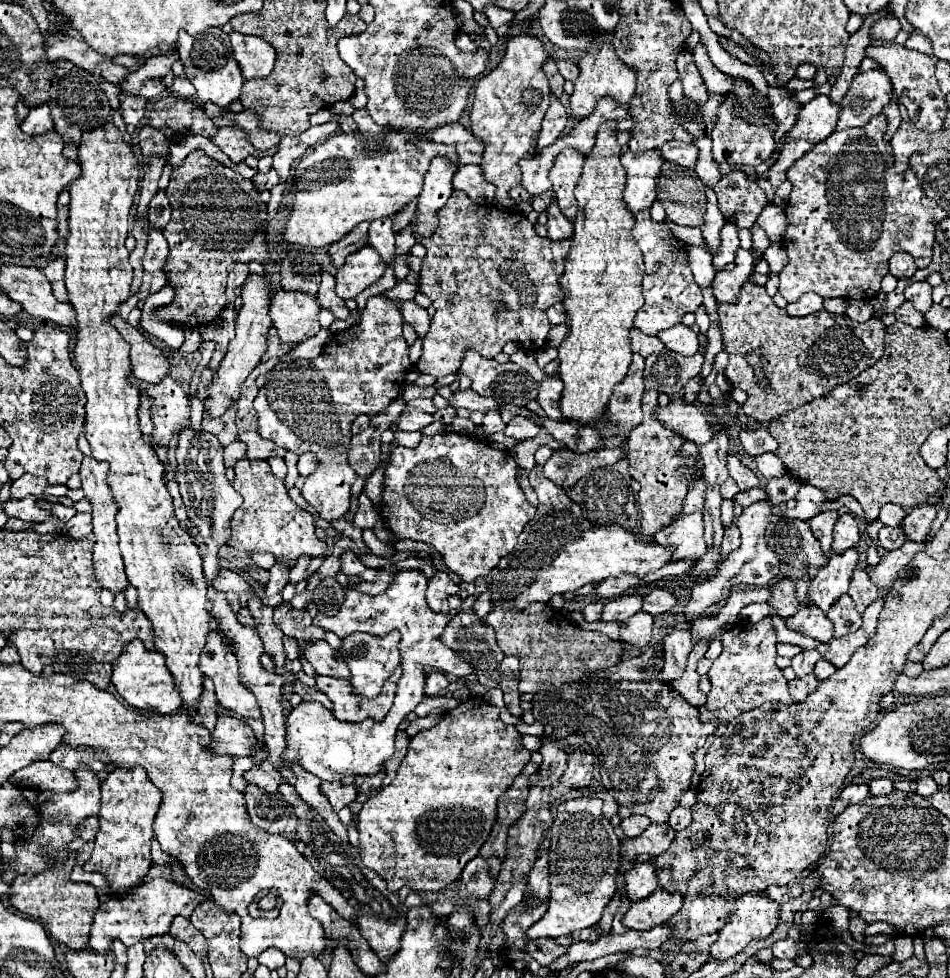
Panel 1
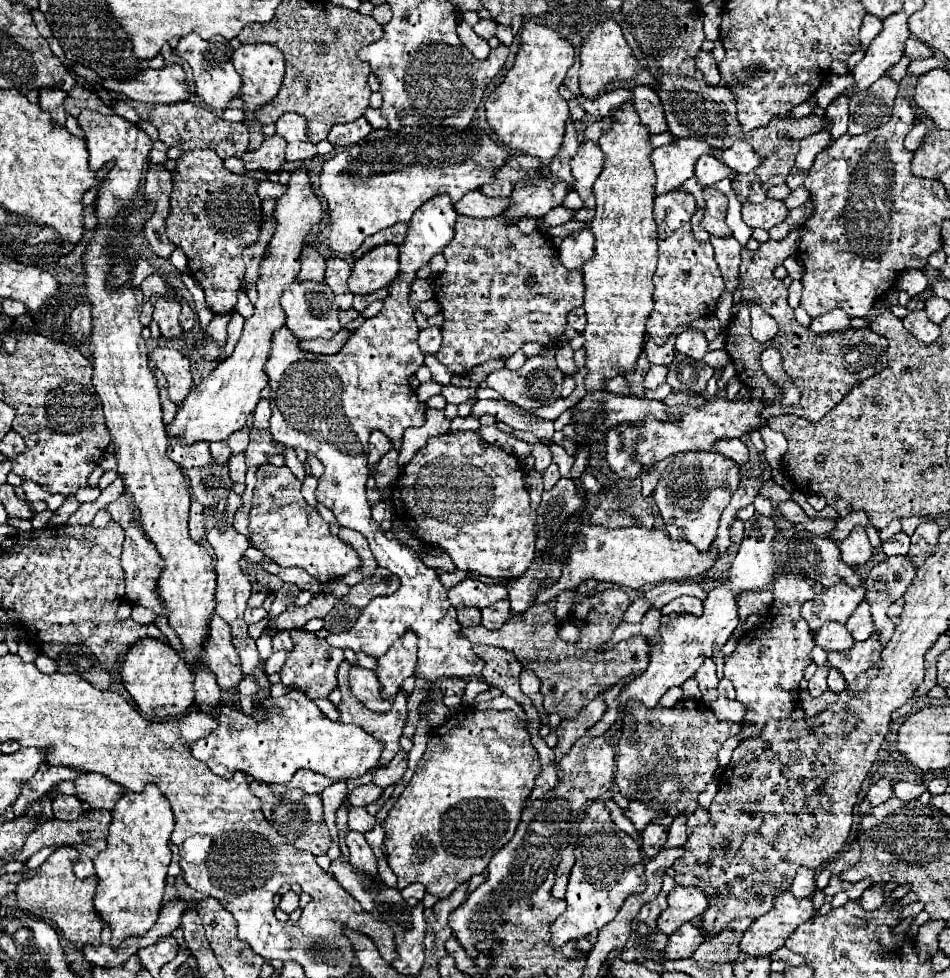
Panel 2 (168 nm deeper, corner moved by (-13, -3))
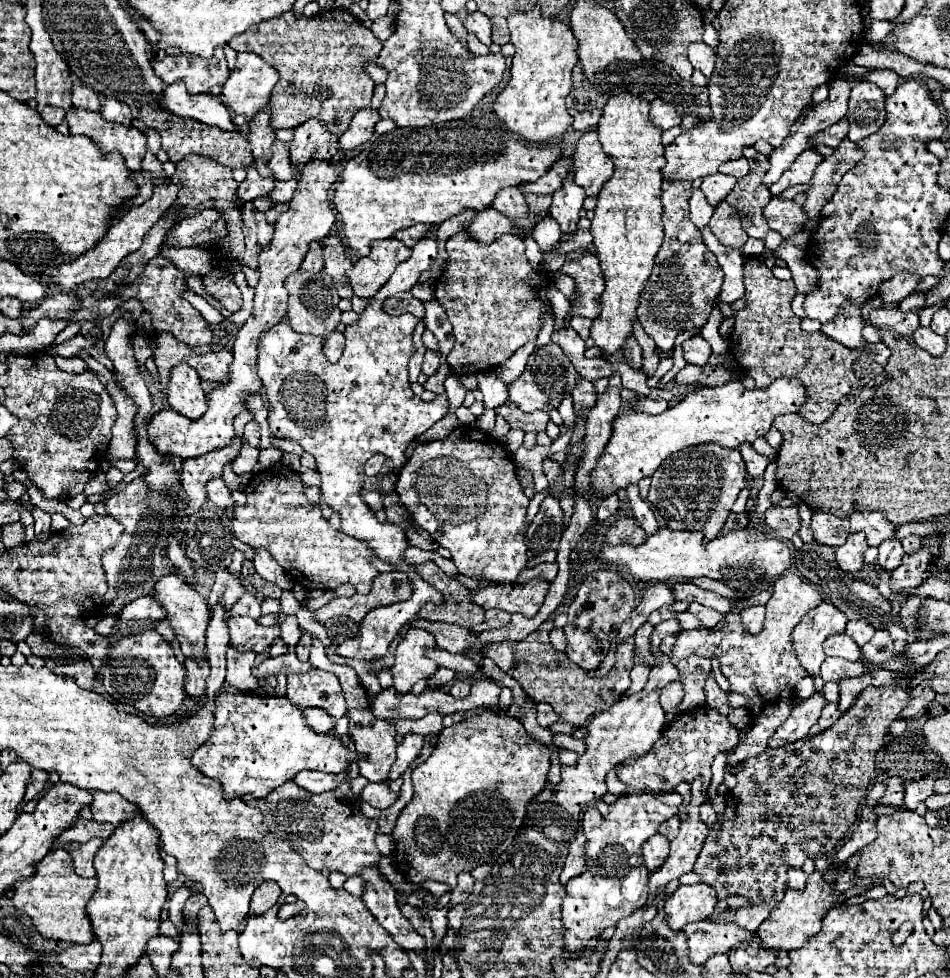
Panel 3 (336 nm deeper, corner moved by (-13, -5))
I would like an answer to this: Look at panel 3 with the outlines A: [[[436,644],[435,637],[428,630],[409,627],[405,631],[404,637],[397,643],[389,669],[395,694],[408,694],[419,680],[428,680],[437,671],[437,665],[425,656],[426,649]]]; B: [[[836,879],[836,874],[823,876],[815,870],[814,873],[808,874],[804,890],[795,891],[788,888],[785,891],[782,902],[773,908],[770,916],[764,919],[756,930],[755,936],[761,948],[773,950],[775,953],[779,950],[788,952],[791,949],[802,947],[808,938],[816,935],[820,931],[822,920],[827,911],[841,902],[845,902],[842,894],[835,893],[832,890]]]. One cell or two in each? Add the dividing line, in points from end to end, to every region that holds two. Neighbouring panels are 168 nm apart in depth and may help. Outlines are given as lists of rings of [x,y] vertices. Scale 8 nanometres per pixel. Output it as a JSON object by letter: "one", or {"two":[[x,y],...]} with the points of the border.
{"A":"one","B":"one"}

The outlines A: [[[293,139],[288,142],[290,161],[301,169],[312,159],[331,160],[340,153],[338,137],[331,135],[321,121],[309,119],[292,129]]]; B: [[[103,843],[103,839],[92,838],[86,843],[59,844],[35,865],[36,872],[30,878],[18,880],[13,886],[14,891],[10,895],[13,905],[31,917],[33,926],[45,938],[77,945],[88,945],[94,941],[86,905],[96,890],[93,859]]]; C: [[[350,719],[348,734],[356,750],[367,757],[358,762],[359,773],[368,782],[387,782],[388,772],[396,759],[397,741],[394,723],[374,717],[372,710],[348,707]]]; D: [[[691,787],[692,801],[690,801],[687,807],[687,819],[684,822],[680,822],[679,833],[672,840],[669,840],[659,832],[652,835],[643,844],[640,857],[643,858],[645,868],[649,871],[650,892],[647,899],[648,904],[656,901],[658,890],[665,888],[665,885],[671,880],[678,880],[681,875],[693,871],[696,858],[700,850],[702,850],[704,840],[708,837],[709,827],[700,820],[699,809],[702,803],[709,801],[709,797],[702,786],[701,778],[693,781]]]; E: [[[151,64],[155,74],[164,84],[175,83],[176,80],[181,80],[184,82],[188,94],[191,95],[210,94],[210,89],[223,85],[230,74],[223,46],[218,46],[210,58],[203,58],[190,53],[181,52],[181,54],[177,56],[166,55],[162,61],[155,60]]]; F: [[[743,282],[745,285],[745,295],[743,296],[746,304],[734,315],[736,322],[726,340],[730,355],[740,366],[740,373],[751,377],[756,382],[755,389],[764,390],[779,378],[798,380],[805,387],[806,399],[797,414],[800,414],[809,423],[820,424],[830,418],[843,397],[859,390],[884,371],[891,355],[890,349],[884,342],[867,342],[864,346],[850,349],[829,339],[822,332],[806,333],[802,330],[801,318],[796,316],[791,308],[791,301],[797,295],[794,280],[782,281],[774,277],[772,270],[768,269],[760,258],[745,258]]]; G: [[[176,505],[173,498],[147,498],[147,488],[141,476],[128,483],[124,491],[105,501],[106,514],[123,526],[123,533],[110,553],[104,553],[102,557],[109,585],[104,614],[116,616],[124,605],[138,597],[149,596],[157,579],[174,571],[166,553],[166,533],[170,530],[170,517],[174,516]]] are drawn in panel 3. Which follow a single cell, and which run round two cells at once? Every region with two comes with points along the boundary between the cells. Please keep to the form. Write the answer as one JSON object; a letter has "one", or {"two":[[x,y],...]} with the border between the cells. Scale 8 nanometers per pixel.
{"A":"one","B":{"two":[[56,846],[62,847],[71,856],[75,872],[81,876],[94,876]]},"C":"one","D":{"two":[[669,840],[668,854],[654,870],[649,872]]},"E":"one","F":"one","G":"one"}

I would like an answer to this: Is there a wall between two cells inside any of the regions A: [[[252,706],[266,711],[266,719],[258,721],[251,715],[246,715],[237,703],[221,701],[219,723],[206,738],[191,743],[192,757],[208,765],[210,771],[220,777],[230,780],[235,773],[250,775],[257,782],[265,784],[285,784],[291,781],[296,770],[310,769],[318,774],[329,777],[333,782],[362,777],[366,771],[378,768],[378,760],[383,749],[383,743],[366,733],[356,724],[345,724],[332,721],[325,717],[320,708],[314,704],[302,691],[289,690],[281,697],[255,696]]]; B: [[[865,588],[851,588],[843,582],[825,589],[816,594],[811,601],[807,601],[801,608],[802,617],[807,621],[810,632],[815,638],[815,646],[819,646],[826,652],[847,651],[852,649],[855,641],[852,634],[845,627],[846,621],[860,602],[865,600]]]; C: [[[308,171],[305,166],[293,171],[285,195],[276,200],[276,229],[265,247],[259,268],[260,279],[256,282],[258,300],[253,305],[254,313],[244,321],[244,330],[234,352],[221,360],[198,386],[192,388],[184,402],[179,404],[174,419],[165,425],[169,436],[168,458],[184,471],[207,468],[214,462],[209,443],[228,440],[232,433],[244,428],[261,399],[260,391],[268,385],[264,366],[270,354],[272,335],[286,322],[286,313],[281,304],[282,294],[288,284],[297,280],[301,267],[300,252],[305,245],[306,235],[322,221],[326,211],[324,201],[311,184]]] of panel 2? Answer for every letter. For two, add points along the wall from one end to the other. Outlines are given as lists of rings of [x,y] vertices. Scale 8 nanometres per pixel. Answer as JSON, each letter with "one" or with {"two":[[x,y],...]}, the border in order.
{"A":"one","B":{"two":[[844,624],[827,621],[817,630],[814,637]]},"C":{"two":[[169,437],[176,437],[183,444],[192,444],[199,441],[208,443]]}}

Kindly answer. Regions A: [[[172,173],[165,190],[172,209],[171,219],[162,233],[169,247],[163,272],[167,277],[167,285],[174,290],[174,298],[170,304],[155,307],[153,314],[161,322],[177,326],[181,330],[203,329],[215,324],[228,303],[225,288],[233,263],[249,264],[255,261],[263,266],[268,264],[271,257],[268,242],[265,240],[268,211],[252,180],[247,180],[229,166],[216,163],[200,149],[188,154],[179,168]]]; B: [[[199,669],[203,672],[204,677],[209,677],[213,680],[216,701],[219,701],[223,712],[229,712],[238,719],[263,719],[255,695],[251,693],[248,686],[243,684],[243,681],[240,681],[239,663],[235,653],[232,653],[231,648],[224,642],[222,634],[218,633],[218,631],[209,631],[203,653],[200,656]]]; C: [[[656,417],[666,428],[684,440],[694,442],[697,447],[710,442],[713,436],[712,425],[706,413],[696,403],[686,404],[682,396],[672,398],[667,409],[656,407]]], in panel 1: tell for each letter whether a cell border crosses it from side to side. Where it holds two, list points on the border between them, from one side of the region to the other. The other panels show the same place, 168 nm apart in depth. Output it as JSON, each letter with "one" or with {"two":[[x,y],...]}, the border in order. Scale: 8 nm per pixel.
{"A":"one","B":"one","C":"one"}

